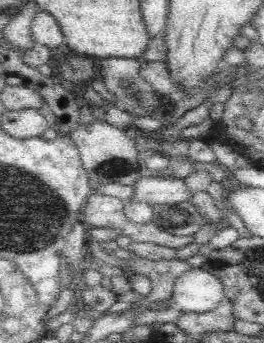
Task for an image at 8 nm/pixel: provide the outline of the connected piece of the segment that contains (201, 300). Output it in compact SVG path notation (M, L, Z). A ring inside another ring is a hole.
M192 267L178 276L172 287L173 306L183 313L211 312L224 300L224 294L223 283L217 276Z

